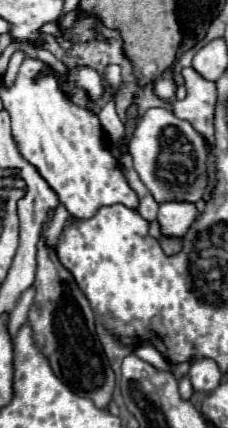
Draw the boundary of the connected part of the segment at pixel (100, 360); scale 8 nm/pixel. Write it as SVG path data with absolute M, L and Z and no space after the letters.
M44 238L38 244L38 270L36 270L36 298L30 306L28 322L34 330L38 348L48 358L56 376L78 396L90 398L96 408L108 410L114 394L114 372L100 346L94 328L94 312L86 296L76 288L72 274L60 264L54 250L44 246Z

